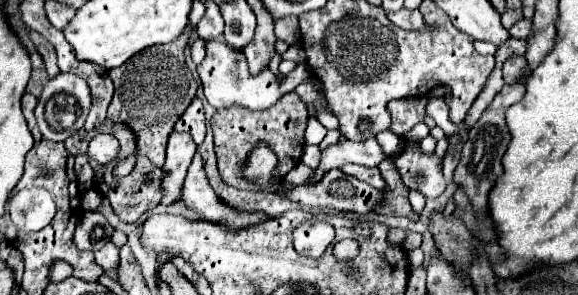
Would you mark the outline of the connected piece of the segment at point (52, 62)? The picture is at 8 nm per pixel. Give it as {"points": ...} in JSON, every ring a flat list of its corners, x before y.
{"points":[[30,32,30,36,32,36,32,42,34,42,36,50,38,50,40,56,42,56,42,62,44,62,44,66,46,66,48,76,54,78,54,76,60,72,58,66,56,66,56,50,54,50,54,46,52,46,46,38,42,38,38,32]]}

